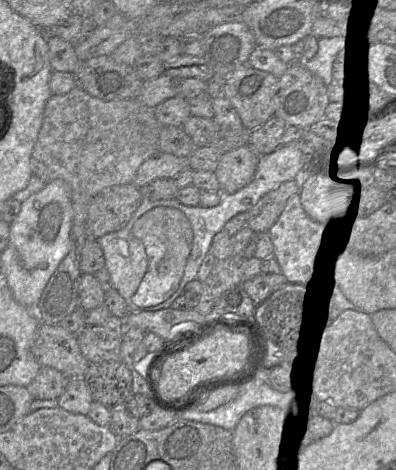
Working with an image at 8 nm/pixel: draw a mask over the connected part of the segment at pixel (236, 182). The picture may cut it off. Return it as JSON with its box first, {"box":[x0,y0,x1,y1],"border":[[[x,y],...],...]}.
{"box":[215,145,259,193],"border":[[[249,145],[222,152],[215,170],[220,192],[234,193],[246,186],[255,174],[259,157]]]}

